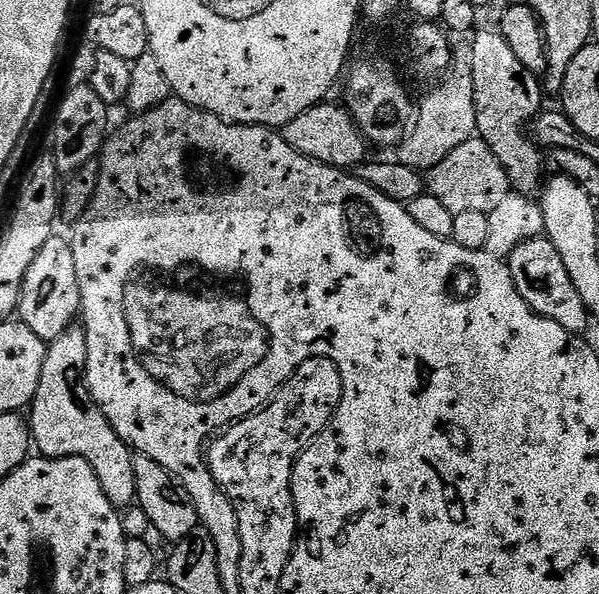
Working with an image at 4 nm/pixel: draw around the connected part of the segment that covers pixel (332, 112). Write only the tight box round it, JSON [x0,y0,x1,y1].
[281,102,369,170]

